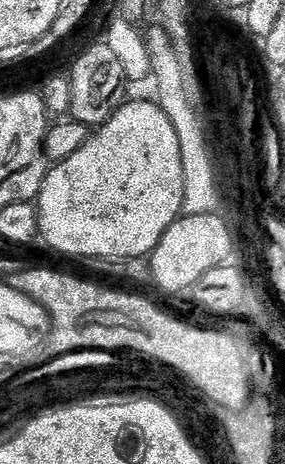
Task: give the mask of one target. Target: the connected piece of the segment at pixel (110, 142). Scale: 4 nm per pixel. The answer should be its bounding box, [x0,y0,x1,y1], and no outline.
[36,100,185,259]

